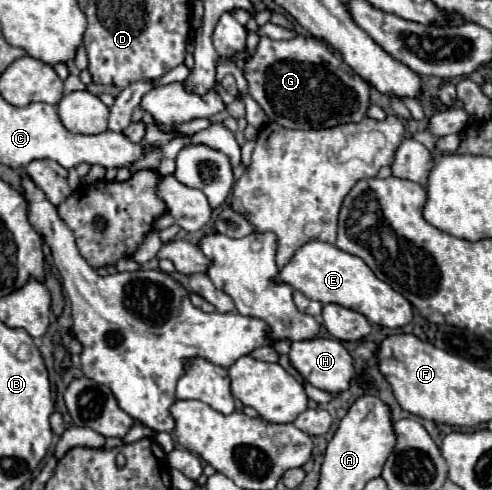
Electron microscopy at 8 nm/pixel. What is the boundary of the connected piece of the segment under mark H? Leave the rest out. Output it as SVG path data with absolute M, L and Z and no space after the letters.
M315 338L315 340L293 342L291 350L289 350L289 362L301 374L303 380L307 380L311 386L321 388L331 394L347 390L351 376L353 376L353 360L351 360L349 352L343 348L343 344L335 338Z

